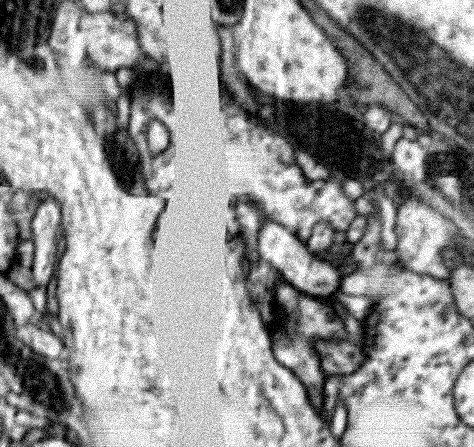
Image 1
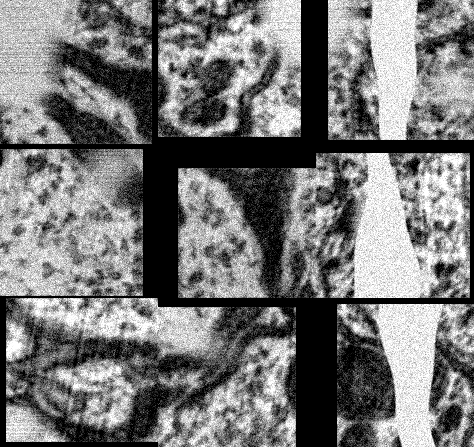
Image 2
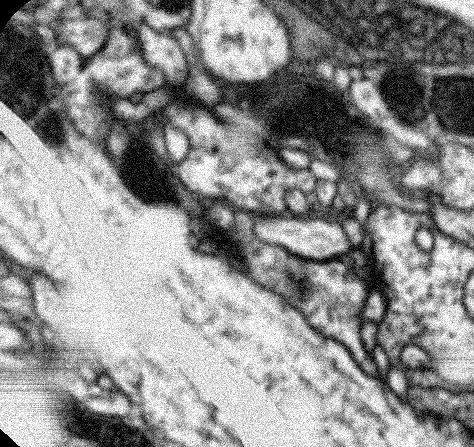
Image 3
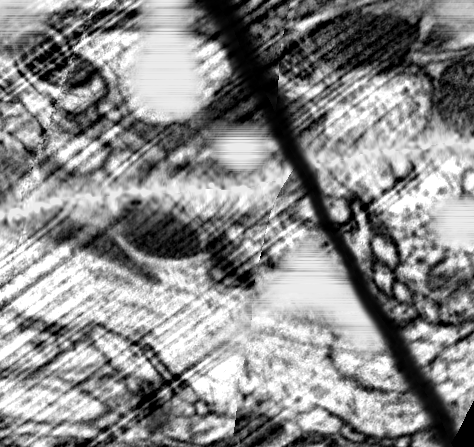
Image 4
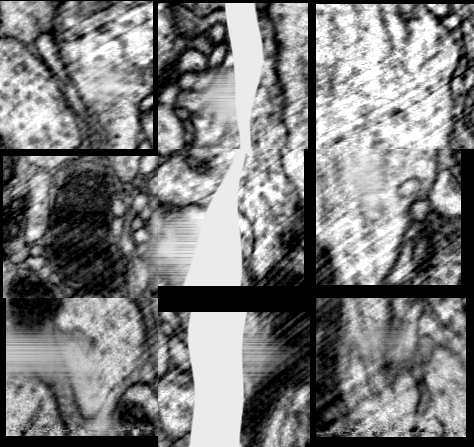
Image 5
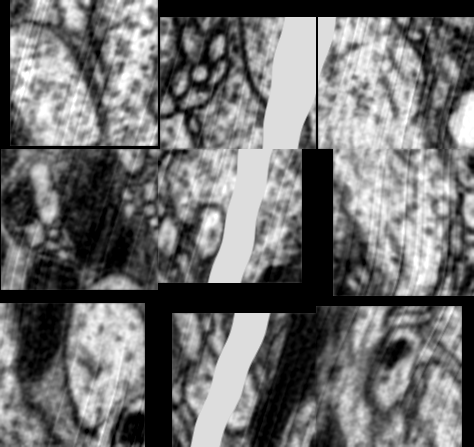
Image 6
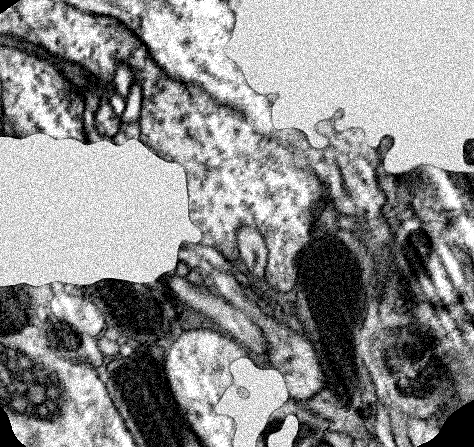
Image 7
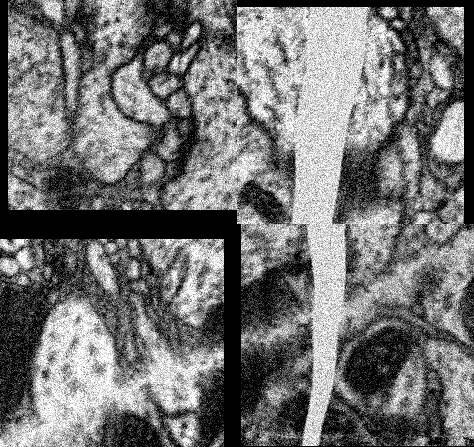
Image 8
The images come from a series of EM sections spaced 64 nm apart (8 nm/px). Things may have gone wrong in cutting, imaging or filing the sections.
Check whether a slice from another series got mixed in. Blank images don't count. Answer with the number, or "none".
2

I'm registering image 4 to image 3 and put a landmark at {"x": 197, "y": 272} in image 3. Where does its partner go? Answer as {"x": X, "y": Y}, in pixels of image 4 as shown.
{"x": 235, "y": 304}

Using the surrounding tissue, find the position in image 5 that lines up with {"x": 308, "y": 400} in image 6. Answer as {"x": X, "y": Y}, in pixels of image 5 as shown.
{"x": 285, "y": 396}

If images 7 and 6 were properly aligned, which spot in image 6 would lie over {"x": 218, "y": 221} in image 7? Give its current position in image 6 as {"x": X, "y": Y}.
{"x": 196, "y": 193}

